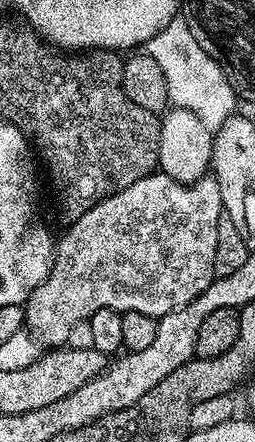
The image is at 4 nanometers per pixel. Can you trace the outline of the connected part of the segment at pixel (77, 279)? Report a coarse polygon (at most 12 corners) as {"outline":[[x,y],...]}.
{"outline":[[146,175],[73,220],[24,304],[39,344],[214,282],[220,185]]}

